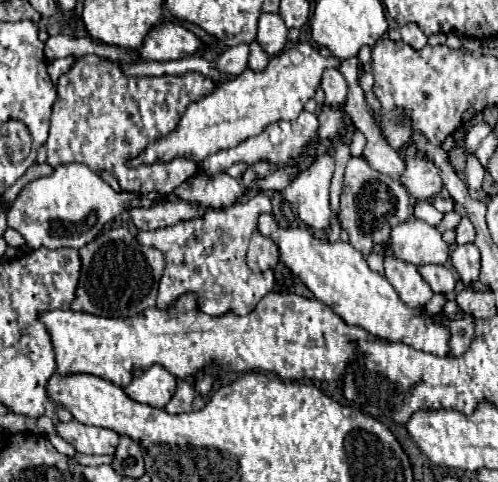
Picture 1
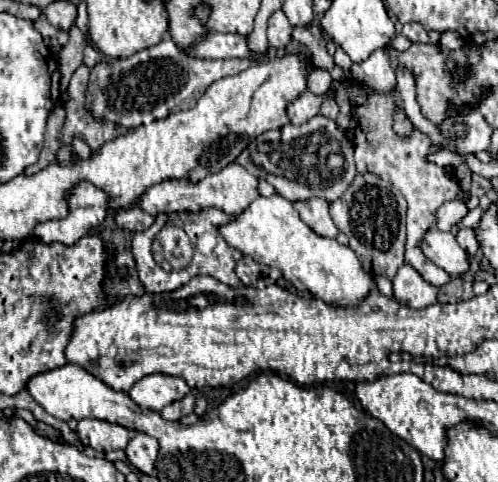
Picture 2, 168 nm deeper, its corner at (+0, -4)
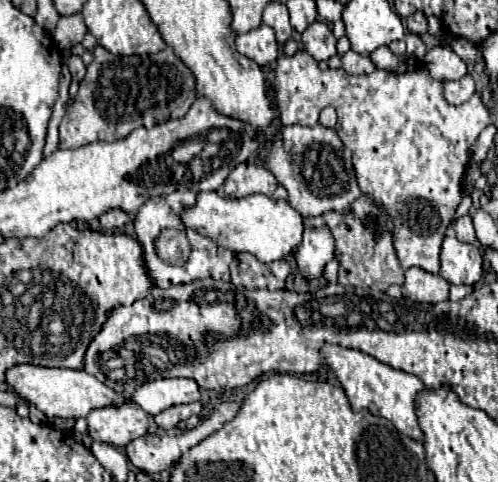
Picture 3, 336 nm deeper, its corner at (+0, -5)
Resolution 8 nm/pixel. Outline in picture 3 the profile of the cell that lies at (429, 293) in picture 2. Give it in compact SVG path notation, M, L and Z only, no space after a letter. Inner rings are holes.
M408 268L406 280L402 284L402 296L412 302L438 304L448 300L450 284L442 276L430 276L422 268Z

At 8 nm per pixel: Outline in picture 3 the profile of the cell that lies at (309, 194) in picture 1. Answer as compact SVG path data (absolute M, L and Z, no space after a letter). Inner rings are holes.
M328 226L320 228L306 228L304 242L298 250L298 268L308 278L314 280L322 274L326 262L334 256L336 242Z

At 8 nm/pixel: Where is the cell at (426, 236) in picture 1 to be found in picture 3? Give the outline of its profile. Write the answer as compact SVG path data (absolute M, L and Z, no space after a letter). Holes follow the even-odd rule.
M446 234L440 252L440 270L450 284L474 284L482 278L482 250Z

